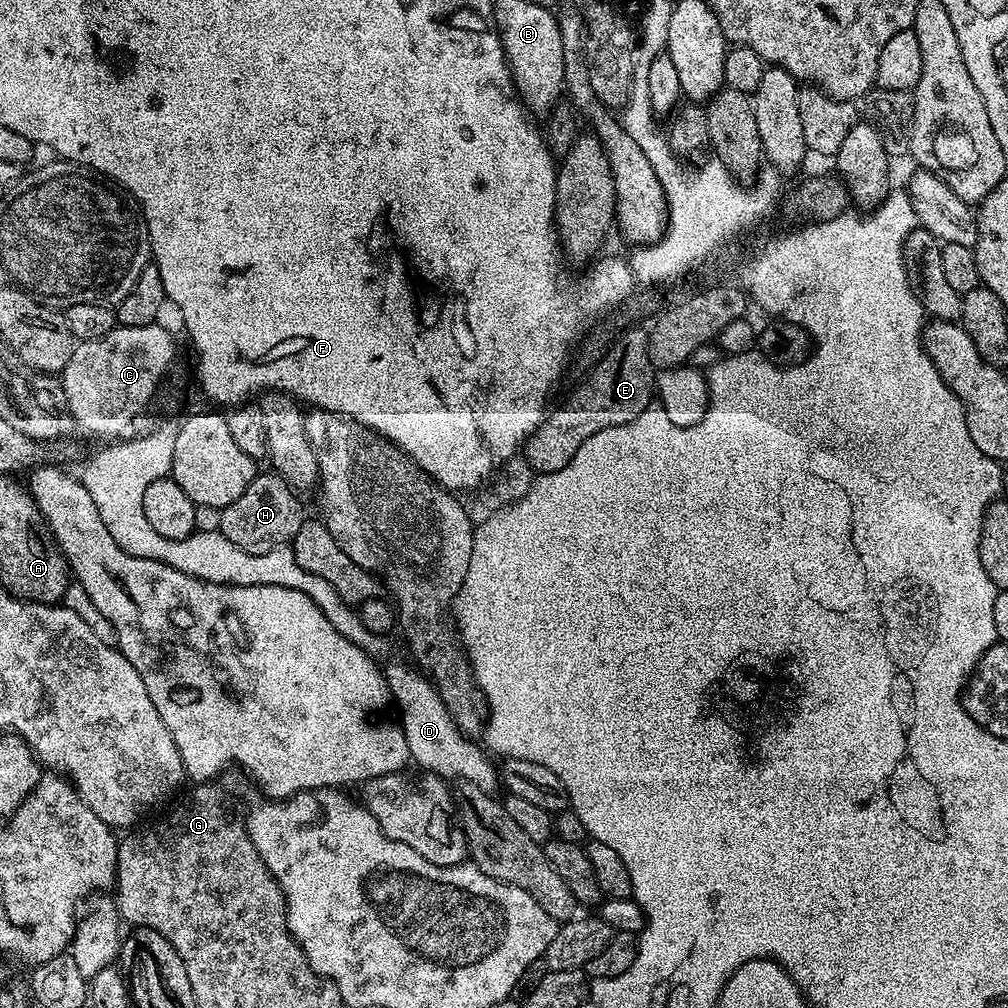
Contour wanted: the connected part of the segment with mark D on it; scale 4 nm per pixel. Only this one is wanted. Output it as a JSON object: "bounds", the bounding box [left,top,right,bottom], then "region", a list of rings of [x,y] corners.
{"bounds":[386,664,498,793],"region":[[[392,664],[386,668],[386,679],[388,694],[404,732],[411,763],[445,781],[473,784],[483,792],[495,793],[496,784],[498,788],[497,765],[488,761],[489,753],[483,747],[480,749],[476,742],[460,731],[432,681],[421,675],[415,667],[407,668],[404,664]]]}

